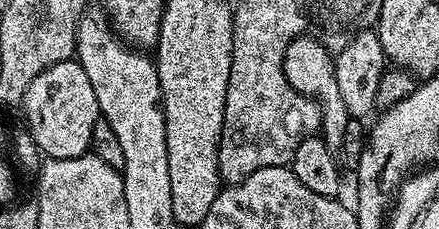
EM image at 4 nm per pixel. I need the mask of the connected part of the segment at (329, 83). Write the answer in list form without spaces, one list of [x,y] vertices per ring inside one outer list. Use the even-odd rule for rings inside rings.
[[[302,35],[294,38],[292,44],[285,50],[284,64],[285,78],[298,94],[311,97],[321,109],[320,137],[325,147],[336,156],[341,155],[344,144],[345,129],[351,122],[351,116],[340,97],[340,88],[337,87],[334,58],[329,47],[323,45],[317,38]]]

